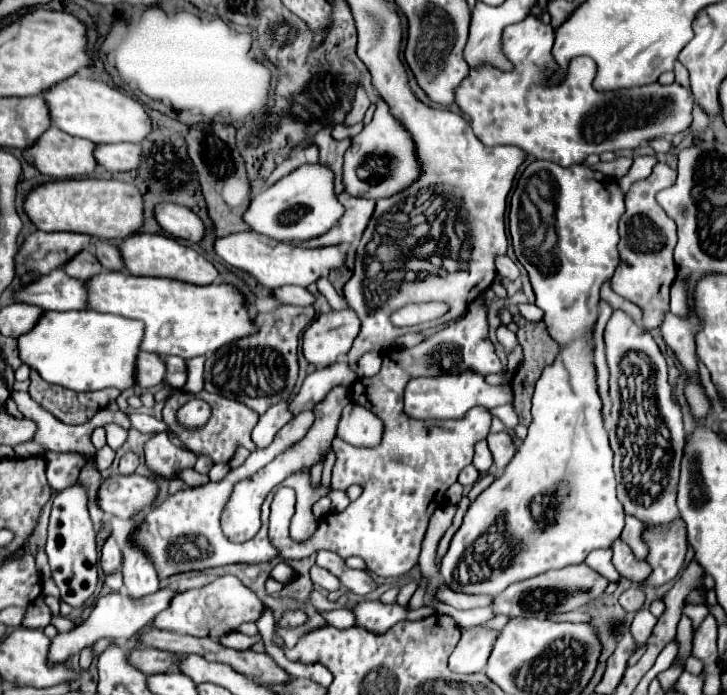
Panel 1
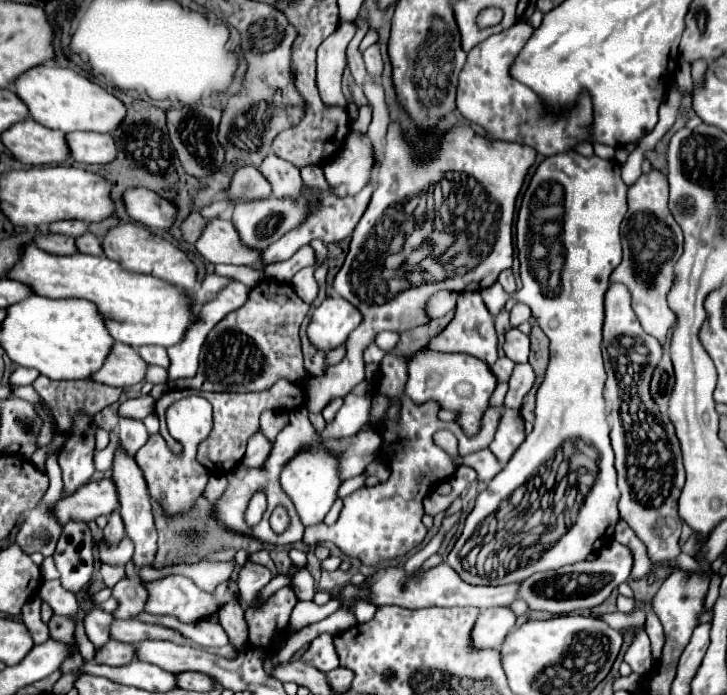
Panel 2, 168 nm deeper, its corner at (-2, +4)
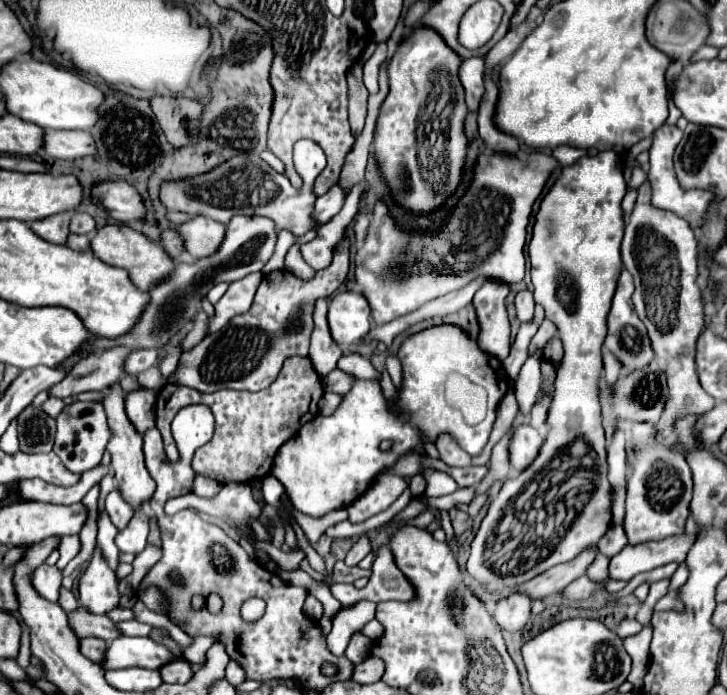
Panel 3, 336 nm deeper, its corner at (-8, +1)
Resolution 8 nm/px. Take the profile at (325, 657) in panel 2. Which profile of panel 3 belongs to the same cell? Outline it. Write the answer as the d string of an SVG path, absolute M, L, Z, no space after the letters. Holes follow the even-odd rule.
M359 600L357 604L343 608L337 614L337 618L333 620L333 630L327 636L329 650L337 656L345 654L345 648L347 648L353 632L361 630L373 618L375 618L375 604L371 604L367 600Z

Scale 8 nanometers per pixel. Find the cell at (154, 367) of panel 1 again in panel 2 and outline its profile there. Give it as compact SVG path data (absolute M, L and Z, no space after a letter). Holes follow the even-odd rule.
M115 343L105 365L101 367L101 371L91 375L91 379L125 389L145 381L147 367L149 365L141 359L141 355L137 355L137 349L125 343Z

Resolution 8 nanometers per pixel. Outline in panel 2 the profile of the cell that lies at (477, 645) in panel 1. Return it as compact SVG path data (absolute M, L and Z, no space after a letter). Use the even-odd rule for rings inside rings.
M493 607L479 613L473 627L473 649L499 649L505 635L515 627L515 613L507 607Z

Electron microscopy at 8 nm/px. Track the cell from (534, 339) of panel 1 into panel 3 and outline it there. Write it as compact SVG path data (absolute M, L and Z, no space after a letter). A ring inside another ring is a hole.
M543 360L543 364L541 364L541 372L543 372L543 390L547 392L547 390L551 390L551 386L553 386L555 370L553 370L553 366L551 366L547 360Z

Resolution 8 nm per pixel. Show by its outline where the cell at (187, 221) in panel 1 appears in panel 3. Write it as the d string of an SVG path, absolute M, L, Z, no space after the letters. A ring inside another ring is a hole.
M107 180L107 182L97 182L91 188L93 200L97 196L101 198L101 204L109 212L111 218L119 222L129 222L129 220L141 220L145 216L145 206L141 202L139 192L129 186L125 180Z

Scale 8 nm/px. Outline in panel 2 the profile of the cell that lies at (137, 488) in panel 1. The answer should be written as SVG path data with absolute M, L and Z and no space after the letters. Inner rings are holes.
M99 479L89 481L75 495L59 499L55 515L63 525L69 519L95 521L99 515L111 515L115 509L119 509L119 499L113 479Z

